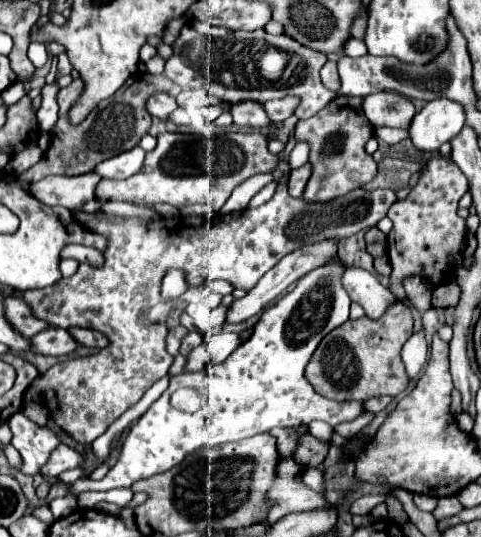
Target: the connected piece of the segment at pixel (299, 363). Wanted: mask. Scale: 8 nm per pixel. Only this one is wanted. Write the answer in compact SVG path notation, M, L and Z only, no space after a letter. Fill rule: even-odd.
M333 257L323 267L309 271L297 281L293 291L263 309L249 341L239 345L223 363L197 373L171 377L165 393L123 437L119 461L111 467L111 471L101 481L73 481L67 491L71 491L71 495L79 495L83 491L131 487L135 481L163 473L181 463L185 455L205 447L241 441L267 433L273 427L299 427L315 419L335 427L359 417L363 413L359 401L341 403L327 399L315 393L305 377L305 367L321 339L349 319L351 299L341 283L343 271L345 265L339 257ZM181 387L195 387L205 393L205 403L197 413L183 413L171 407L169 397Z

